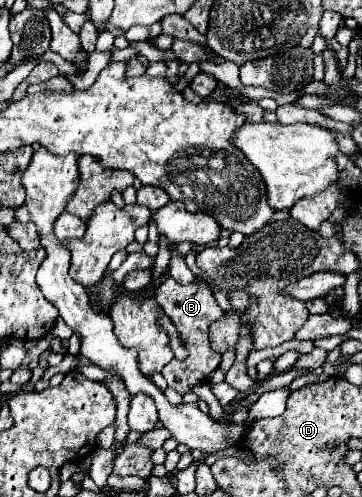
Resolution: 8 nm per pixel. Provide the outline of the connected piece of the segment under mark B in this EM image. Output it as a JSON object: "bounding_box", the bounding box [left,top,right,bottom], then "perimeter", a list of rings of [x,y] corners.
{"bounding_box":[156,276,224,394],"perimeter":[[[166,276],[164,282],[158,286],[156,290],[156,302],[160,304],[160,308],[166,312],[166,316],[172,320],[172,324],[176,326],[176,332],[182,340],[182,346],[188,350],[188,356],[184,360],[170,360],[164,370],[162,376],[166,378],[168,386],[174,390],[182,390],[182,394],[190,392],[196,384],[204,384],[208,382],[208,376],[220,366],[222,354],[212,350],[210,346],[210,338],[208,338],[208,326],[220,318],[224,318],[222,308],[216,304],[214,294],[210,292],[210,288],[198,280],[194,280],[188,286],[180,286],[172,276]]]}

